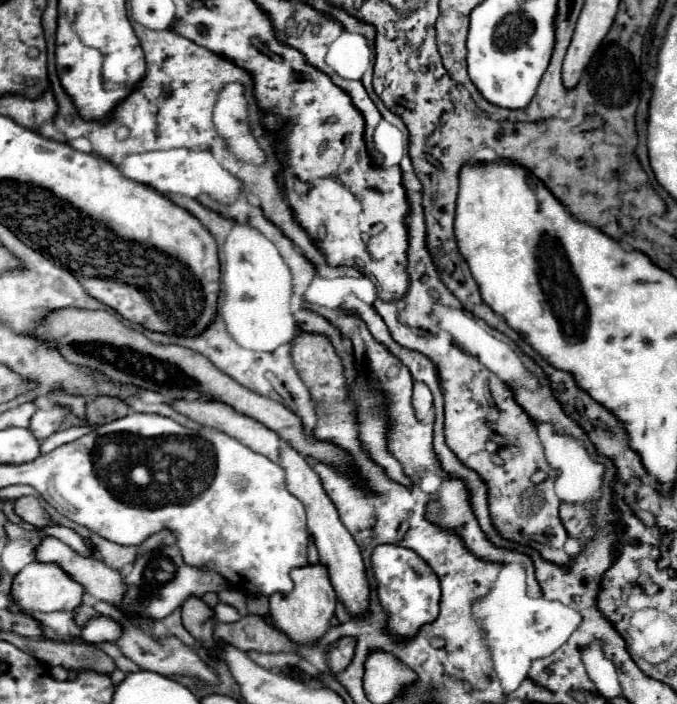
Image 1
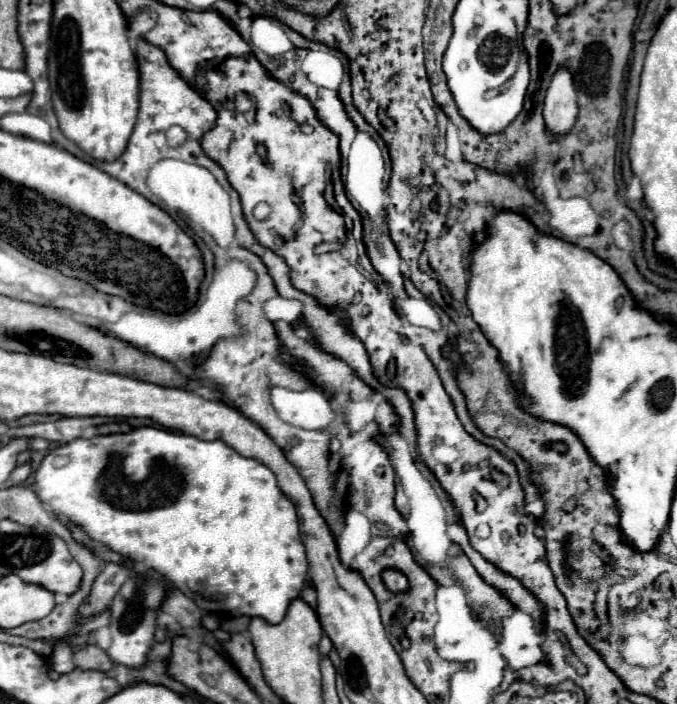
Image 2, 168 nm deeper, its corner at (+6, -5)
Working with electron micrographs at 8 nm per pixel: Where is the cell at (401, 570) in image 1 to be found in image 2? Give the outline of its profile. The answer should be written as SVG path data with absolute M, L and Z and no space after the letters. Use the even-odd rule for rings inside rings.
M387 572L387 576L383 576L387 588L391 588L391 592L403 592L403 588L407 588L407 580L403 580L403 576L399 576L399 572Z

